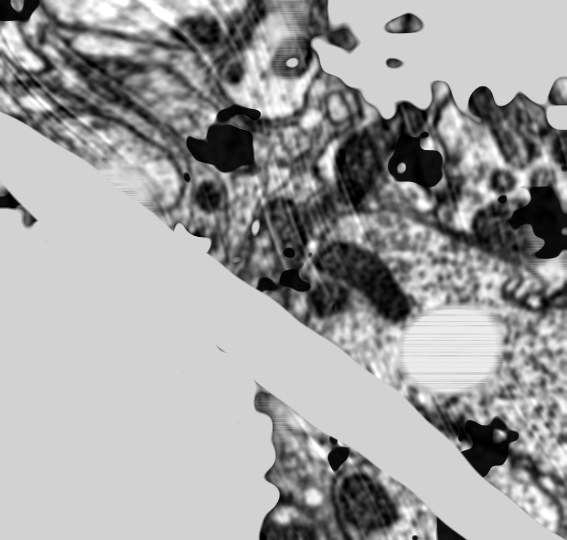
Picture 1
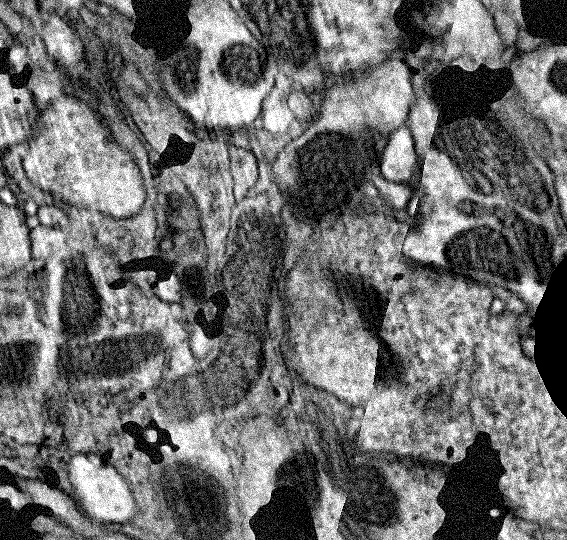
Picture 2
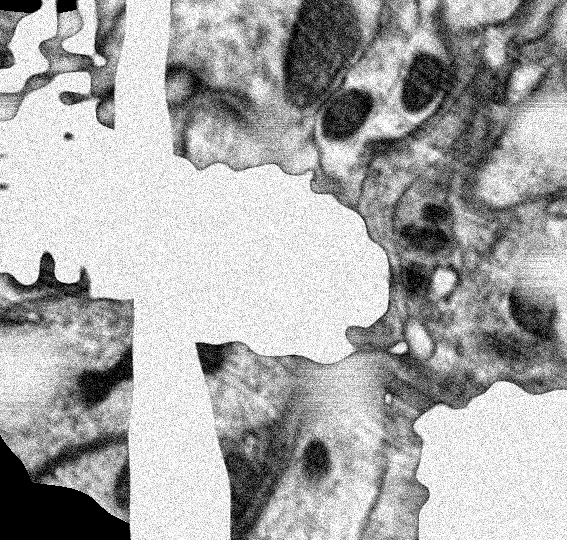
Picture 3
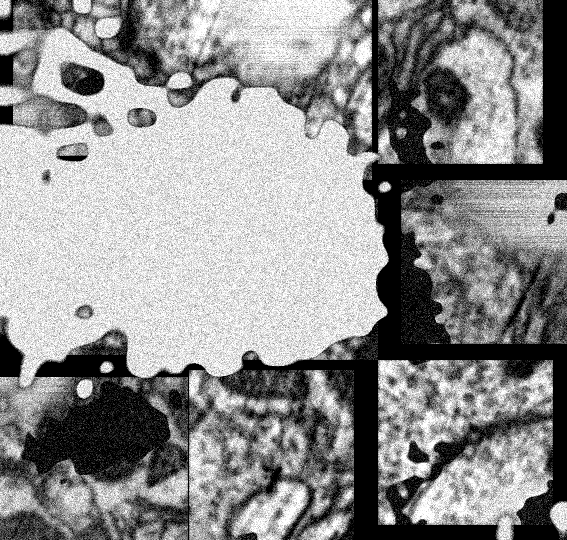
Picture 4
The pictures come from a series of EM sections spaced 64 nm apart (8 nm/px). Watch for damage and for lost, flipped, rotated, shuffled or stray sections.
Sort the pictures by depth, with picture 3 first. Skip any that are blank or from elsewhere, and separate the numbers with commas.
3, 4, 2, 1

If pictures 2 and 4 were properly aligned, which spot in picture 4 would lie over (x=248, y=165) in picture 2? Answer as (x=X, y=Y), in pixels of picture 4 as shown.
(x=141, y=538)

